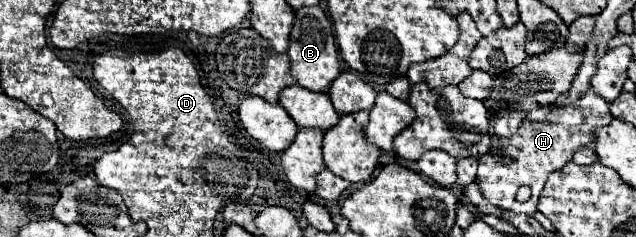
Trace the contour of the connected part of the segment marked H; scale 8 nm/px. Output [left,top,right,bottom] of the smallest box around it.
[476,90,612,216]

